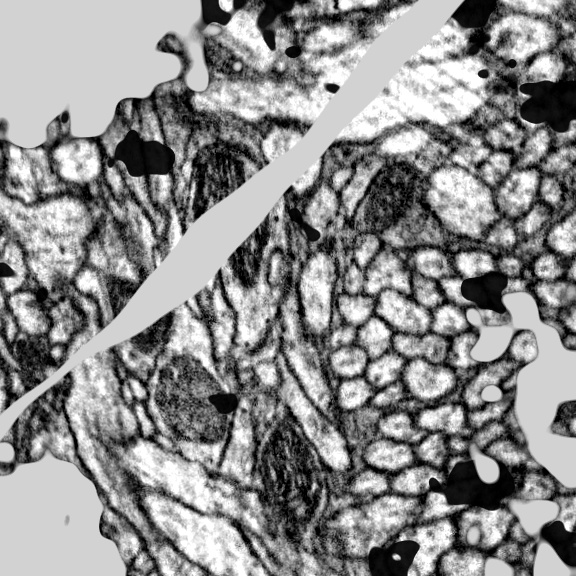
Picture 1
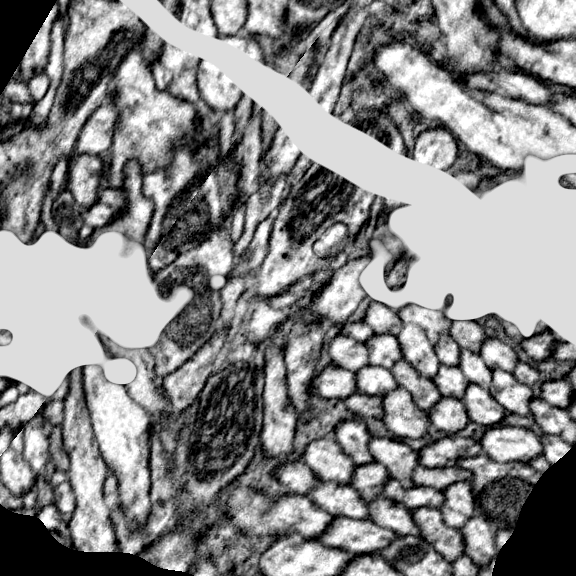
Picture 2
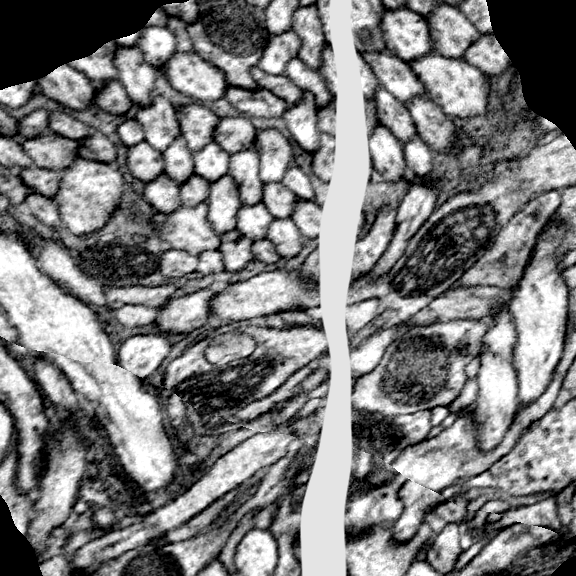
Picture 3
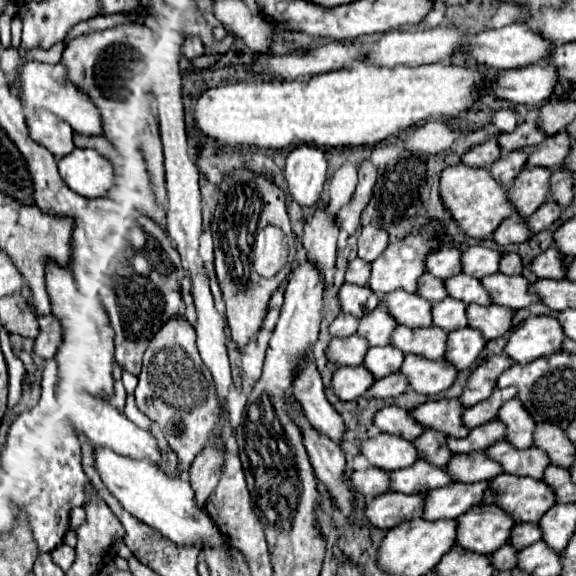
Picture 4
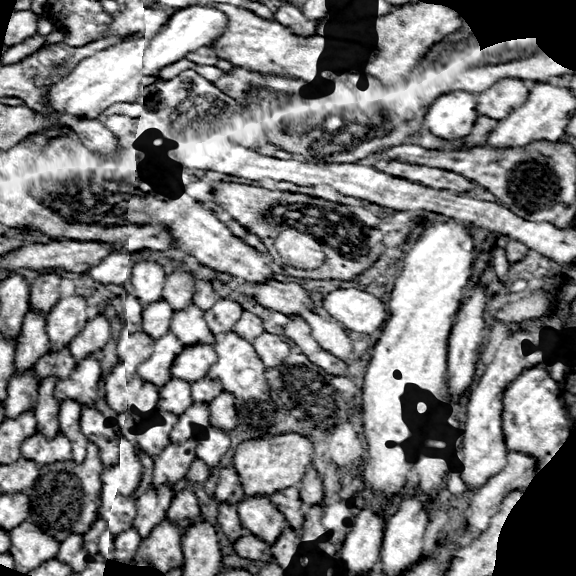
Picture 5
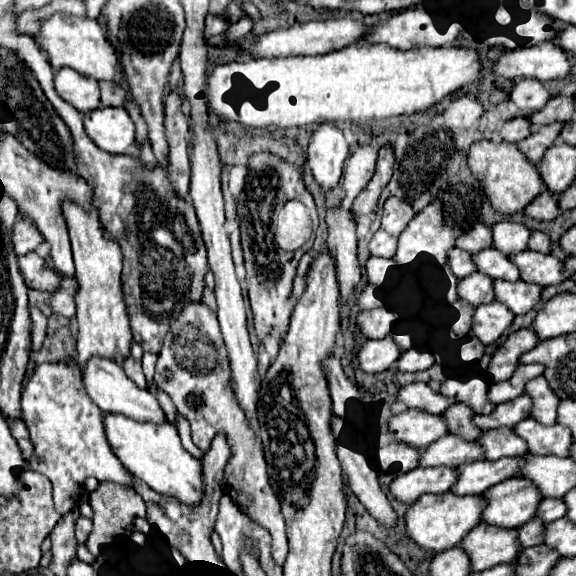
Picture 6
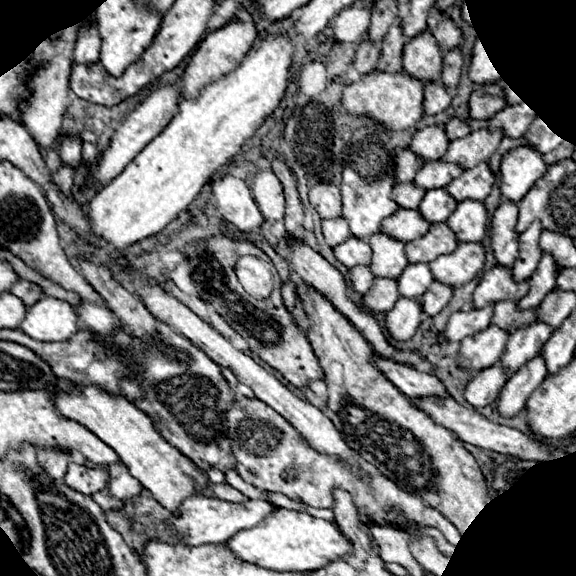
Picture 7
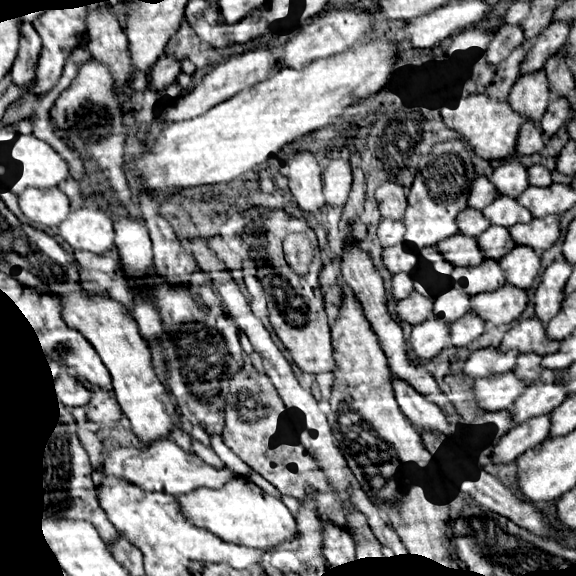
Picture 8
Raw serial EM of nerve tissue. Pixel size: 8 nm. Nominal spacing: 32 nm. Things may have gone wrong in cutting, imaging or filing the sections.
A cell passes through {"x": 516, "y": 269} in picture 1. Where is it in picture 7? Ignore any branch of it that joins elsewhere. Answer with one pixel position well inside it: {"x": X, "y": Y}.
{"x": 458, "y": 129}

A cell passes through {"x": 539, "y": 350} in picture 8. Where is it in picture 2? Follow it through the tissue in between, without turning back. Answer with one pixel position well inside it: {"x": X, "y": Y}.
{"x": 400, "y": 459}

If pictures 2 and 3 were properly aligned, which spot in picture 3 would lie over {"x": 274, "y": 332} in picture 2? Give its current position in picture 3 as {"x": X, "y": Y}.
{"x": 359, "y": 299}

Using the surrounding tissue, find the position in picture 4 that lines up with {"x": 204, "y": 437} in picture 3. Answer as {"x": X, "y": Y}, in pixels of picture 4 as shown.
{"x": 223, "y": 170}

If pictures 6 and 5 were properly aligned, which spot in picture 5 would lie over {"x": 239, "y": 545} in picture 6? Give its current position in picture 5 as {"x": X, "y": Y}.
{"x": 1, "y": 120}

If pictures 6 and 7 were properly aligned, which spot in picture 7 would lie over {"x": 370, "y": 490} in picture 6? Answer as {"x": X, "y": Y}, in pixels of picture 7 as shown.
{"x": 482, "y": 431}

